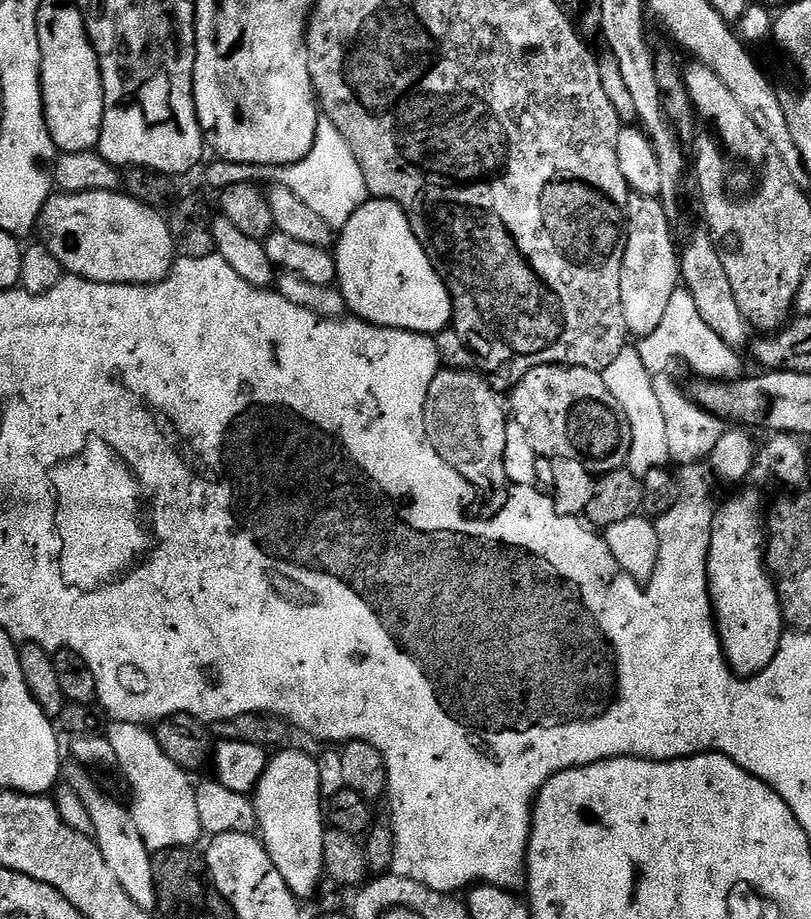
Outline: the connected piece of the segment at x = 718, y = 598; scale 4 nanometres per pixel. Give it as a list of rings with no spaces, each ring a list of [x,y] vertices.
[[[740,492],[737,496],[732,496],[724,505],[715,509],[712,518],[712,537],[710,538],[710,546],[708,547],[708,592],[712,596],[712,610],[716,622],[716,631],[720,634],[720,644],[724,647],[724,657],[728,660],[728,665],[732,667],[733,672],[737,676],[745,678],[756,675],[757,672],[766,670],[766,666],[770,666],[770,662],[774,658],[774,654],[778,654],[780,649],[780,639],[784,637],[786,625],[784,615],[780,609],[778,602],[778,594],[776,587],[772,585],[772,577],[768,575],[768,569],[764,566],[764,545],[766,543],[766,524],[762,519],[762,508],[760,512],[760,496],[756,492]]]

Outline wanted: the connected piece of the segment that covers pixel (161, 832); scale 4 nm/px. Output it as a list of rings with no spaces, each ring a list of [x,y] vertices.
[[[111,721],[105,731],[114,749],[118,769],[126,775],[132,787],[130,811],[146,848],[153,854],[169,852],[176,848],[193,847],[202,838],[199,822],[196,789],[191,777],[183,768],[166,757],[158,745],[155,733],[145,725]]]

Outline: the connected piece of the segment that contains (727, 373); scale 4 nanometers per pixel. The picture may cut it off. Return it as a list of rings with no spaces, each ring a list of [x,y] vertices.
[[[683,286],[676,288],[674,294],[670,294],[670,303],[666,305],[662,323],[659,324],[658,330],[654,330],[654,334],[643,337],[642,344],[645,349],[672,347],[682,363],[689,364],[696,371],[697,377],[706,380],[727,382],[741,375],[741,353],[726,346],[726,342],[722,342],[722,338],[718,338],[718,334],[714,334],[714,330],[706,326],[702,314],[698,314],[698,306],[694,306],[694,298],[690,298],[687,288]]]

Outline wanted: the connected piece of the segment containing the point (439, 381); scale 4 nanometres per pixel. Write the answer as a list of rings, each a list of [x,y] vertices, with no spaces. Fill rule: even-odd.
[[[444,368],[430,382],[424,403],[424,433],[434,450],[462,477],[465,485],[473,484],[488,496],[507,493],[510,488],[504,461],[510,420],[499,399],[496,389],[483,375],[472,370],[459,372]]]

